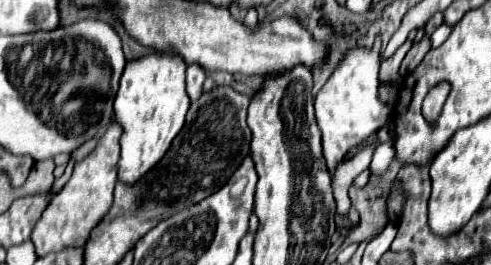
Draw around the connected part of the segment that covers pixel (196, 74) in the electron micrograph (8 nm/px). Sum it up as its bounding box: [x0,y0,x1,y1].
[186,64,204,100]

